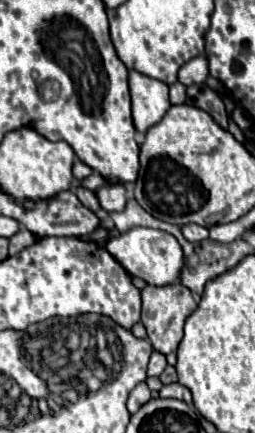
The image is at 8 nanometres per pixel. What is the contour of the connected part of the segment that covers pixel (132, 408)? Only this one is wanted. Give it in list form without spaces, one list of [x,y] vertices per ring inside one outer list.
[[[138,383],[134,389],[132,389],[132,393],[130,393],[130,397],[128,397],[128,411],[130,413],[136,413],[144,403],[148,403],[152,399],[152,395],[150,395],[150,389],[148,389],[148,385],[146,383]]]

